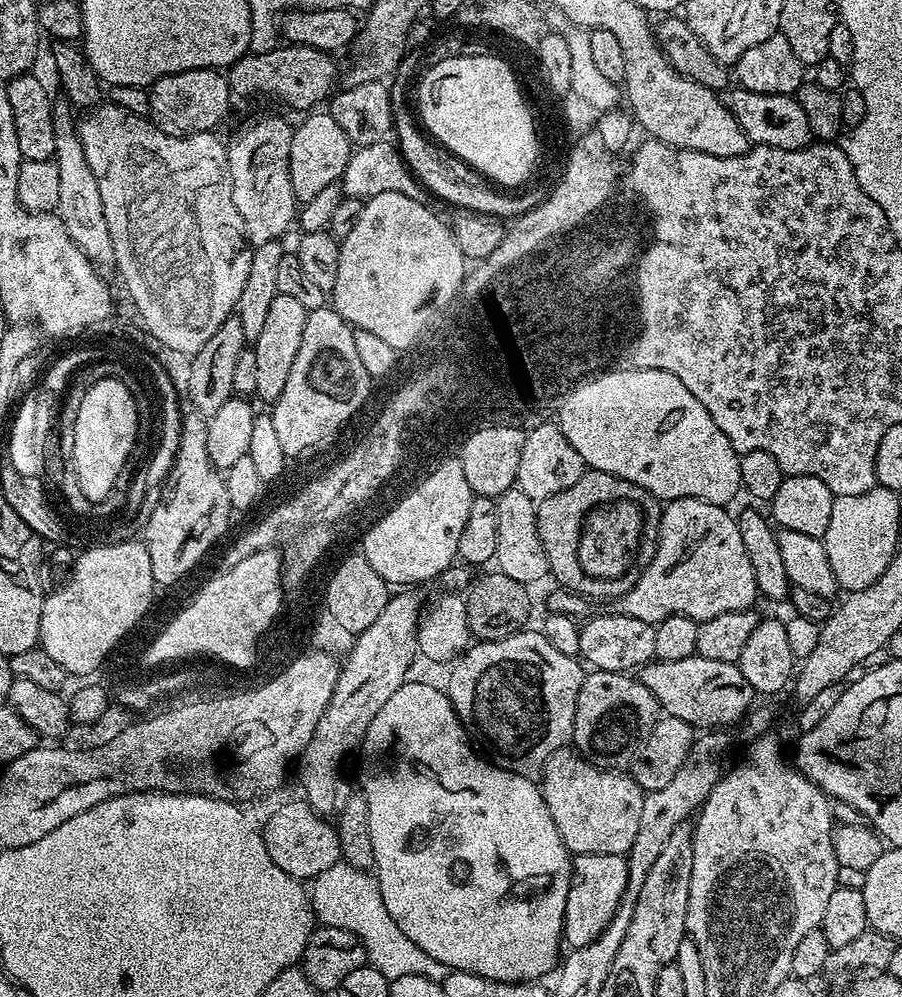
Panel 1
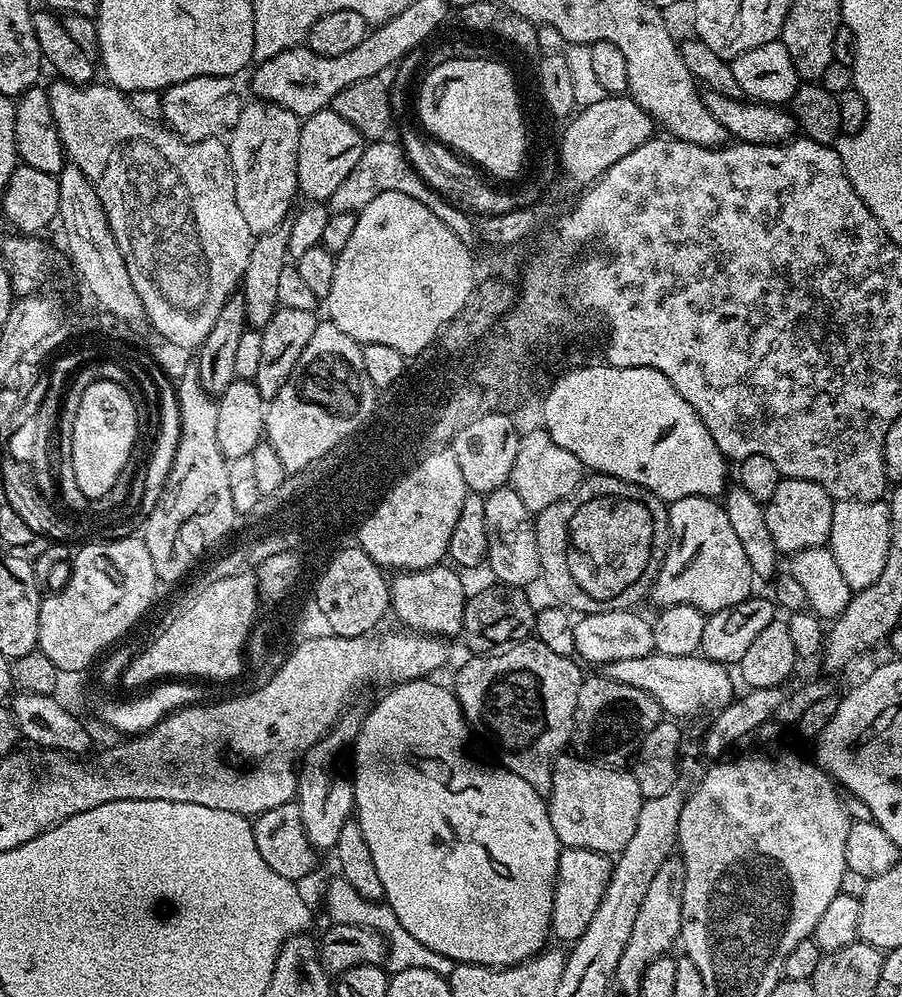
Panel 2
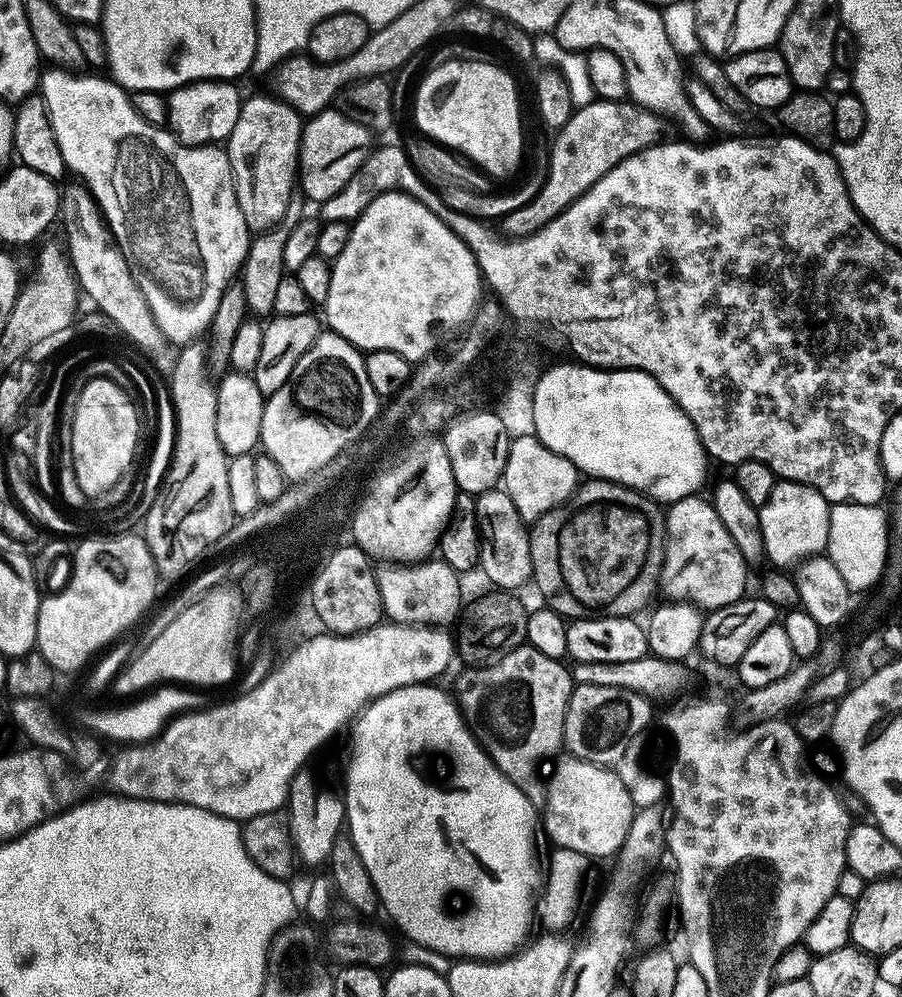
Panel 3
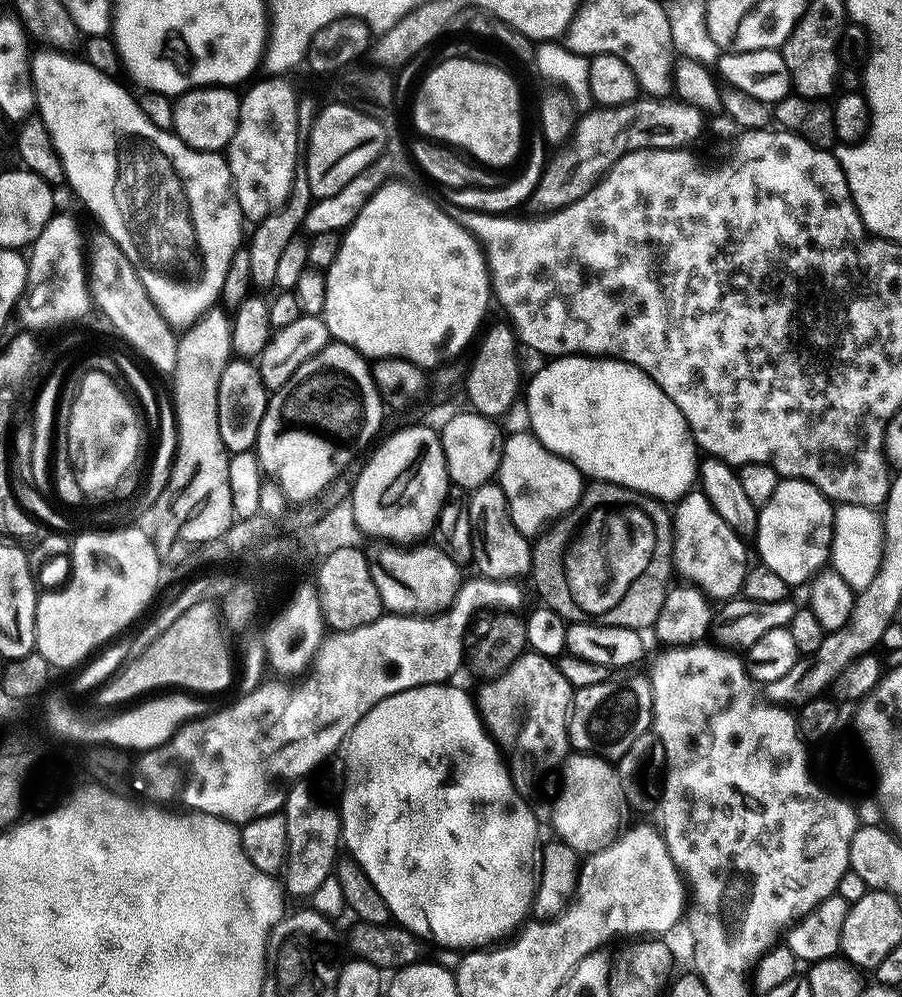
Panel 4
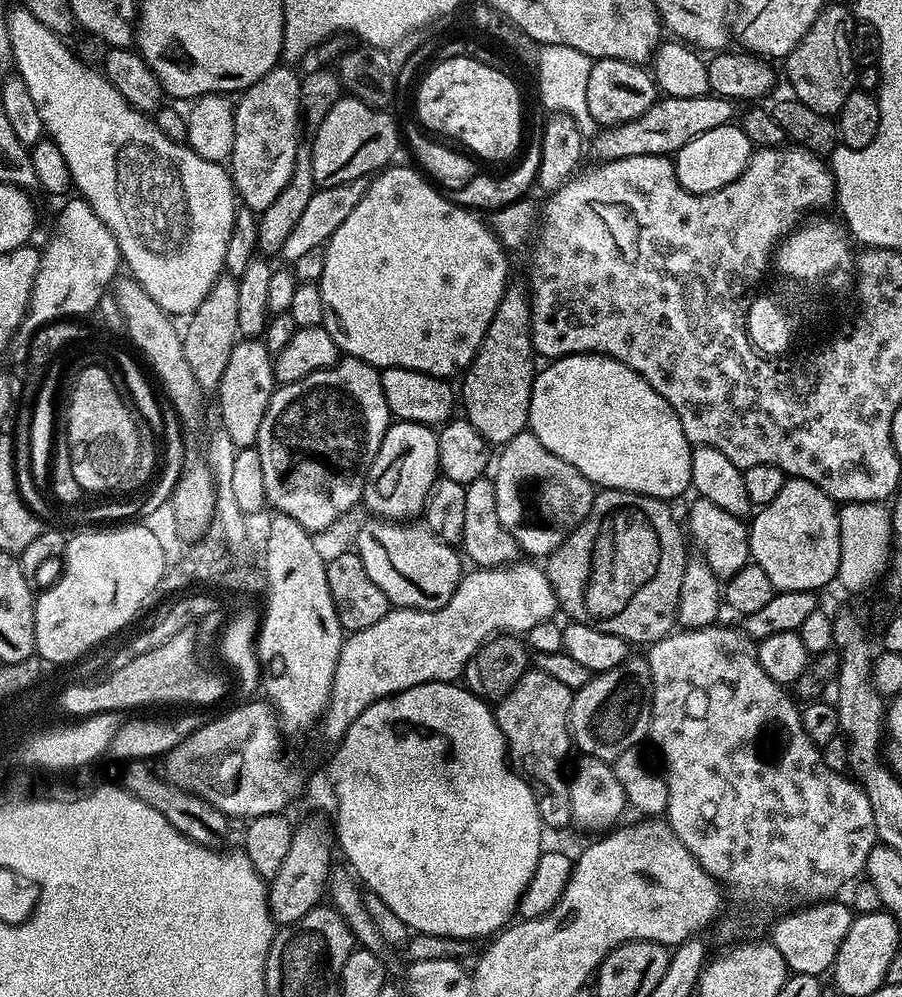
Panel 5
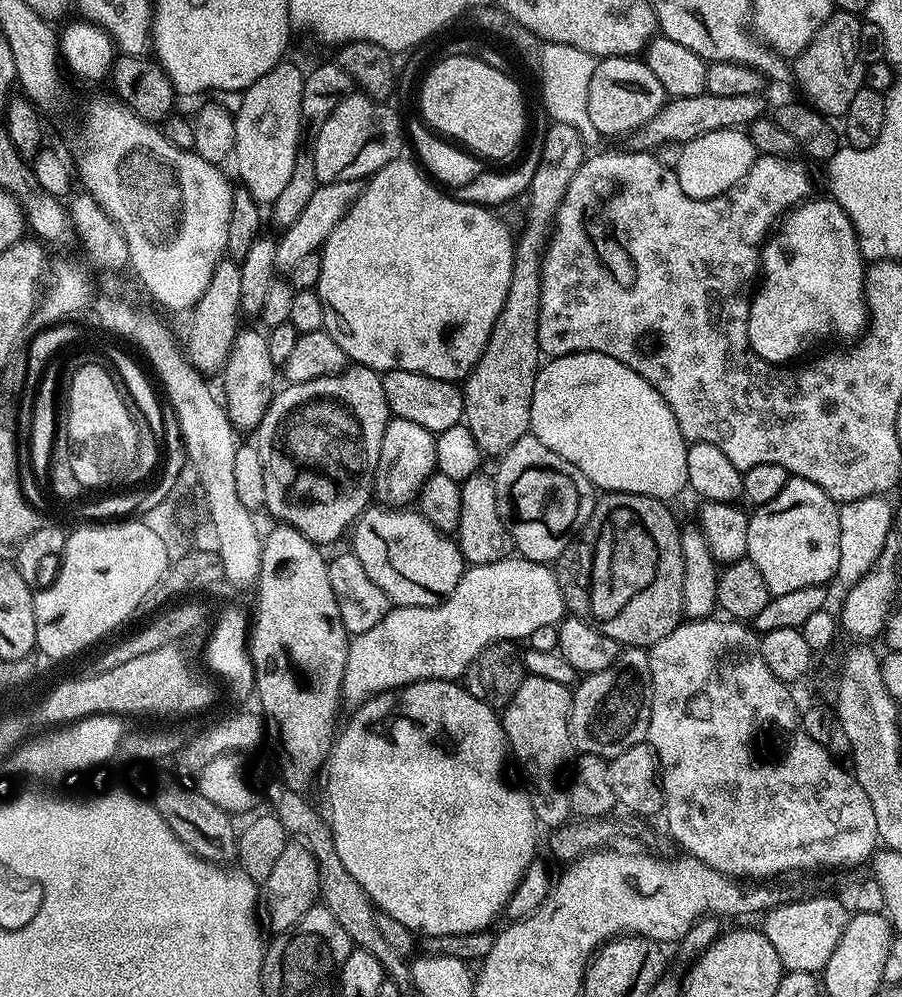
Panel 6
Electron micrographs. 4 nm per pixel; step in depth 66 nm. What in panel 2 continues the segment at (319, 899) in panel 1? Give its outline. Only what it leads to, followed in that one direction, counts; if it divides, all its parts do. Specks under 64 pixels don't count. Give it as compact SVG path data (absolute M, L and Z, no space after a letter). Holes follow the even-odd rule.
M335 878L335 880L330 881L328 893L324 896L324 904L328 907L329 921L338 924L349 924L350 926L372 928L378 935L384 937L388 946L386 968L389 973L395 974L402 970L421 968L422 970L430 970L434 974L445 978L451 974L454 967L453 960L438 954L434 950L430 950L426 946L422 946L422 942L418 942L418 938L414 938L410 934L410 930L406 930L402 926L402 922L398 922L394 910L388 903L368 900L362 897L357 890L354 890L354 886L350 882L341 878Z

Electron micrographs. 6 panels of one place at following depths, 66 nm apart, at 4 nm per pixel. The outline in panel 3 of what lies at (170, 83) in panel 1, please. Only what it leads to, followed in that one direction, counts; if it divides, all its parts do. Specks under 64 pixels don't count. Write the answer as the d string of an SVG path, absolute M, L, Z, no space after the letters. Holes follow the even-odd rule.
M196 81L175 88L168 96L168 121L181 144L205 147L227 141L238 122L242 95L229 81Z

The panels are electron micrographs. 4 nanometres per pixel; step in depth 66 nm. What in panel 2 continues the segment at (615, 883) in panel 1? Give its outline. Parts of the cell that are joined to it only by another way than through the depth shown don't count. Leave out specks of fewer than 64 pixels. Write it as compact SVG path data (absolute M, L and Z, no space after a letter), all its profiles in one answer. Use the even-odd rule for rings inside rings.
M561 847L556 871L556 889L552 892L550 932L560 940L575 942L588 929L612 881L613 861L605 853L585 848Z

